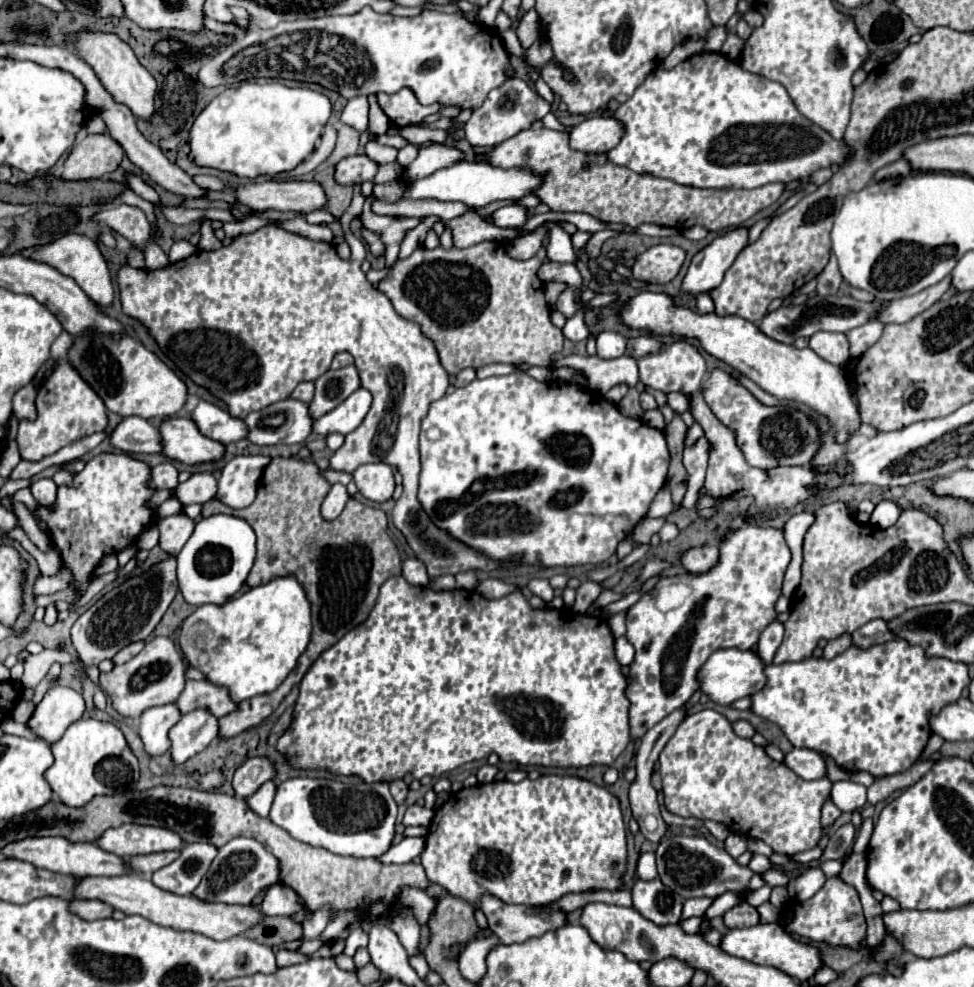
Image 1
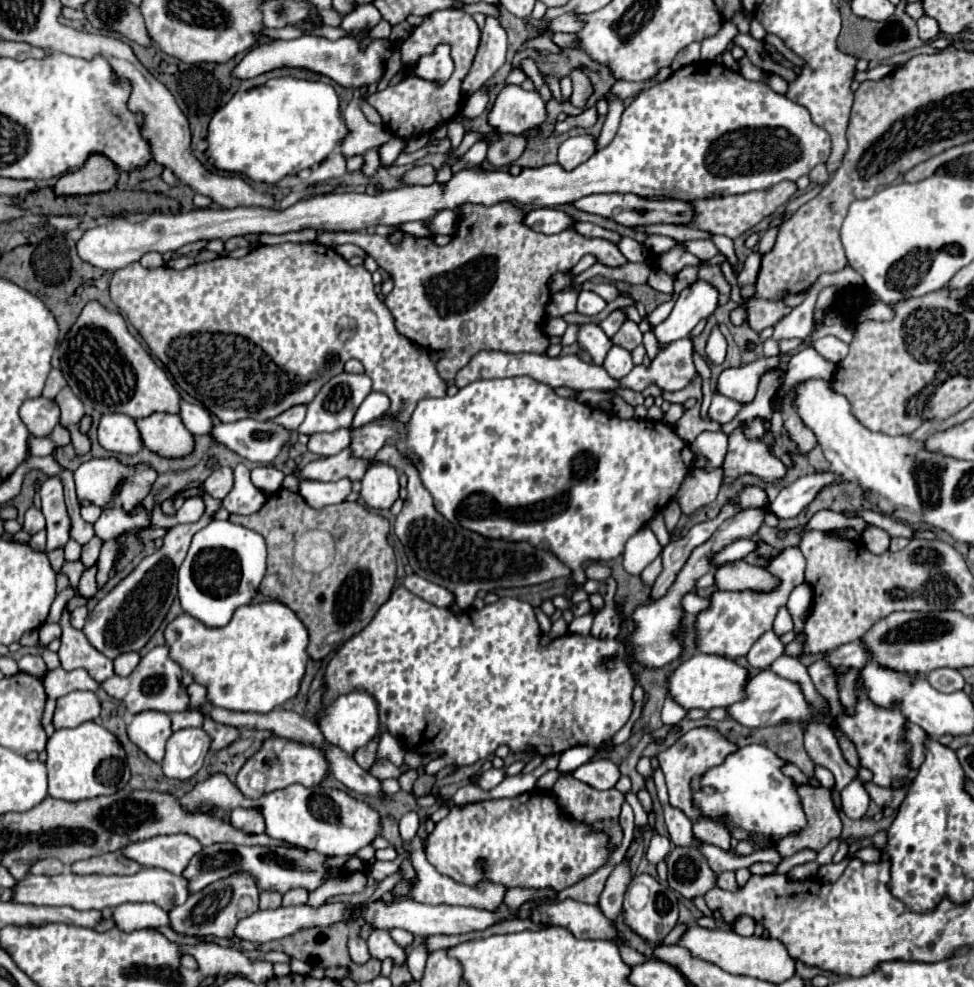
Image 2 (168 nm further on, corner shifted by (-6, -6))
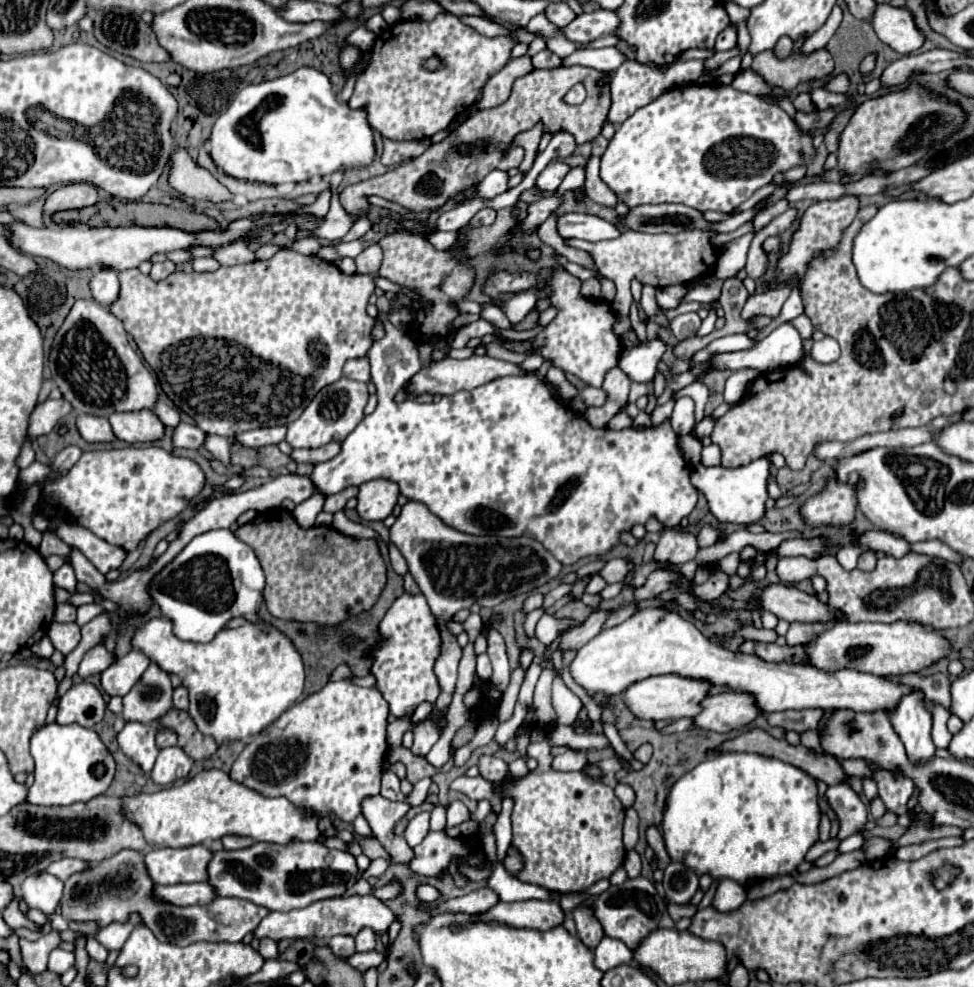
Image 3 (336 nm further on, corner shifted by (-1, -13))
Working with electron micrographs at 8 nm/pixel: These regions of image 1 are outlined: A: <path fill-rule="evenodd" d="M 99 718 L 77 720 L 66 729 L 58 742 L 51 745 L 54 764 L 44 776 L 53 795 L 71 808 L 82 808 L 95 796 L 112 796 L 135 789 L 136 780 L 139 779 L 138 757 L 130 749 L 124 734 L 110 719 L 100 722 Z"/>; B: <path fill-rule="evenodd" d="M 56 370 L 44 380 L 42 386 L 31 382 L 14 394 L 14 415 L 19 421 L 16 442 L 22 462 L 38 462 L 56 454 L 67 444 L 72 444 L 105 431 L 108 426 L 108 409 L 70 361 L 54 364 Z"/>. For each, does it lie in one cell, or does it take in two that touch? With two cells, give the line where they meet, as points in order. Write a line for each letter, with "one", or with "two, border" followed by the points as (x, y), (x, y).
A: one
B: two, border (37, 386), (34, 397), (35, 417), (33, 419), (22, 418), (18, 420)

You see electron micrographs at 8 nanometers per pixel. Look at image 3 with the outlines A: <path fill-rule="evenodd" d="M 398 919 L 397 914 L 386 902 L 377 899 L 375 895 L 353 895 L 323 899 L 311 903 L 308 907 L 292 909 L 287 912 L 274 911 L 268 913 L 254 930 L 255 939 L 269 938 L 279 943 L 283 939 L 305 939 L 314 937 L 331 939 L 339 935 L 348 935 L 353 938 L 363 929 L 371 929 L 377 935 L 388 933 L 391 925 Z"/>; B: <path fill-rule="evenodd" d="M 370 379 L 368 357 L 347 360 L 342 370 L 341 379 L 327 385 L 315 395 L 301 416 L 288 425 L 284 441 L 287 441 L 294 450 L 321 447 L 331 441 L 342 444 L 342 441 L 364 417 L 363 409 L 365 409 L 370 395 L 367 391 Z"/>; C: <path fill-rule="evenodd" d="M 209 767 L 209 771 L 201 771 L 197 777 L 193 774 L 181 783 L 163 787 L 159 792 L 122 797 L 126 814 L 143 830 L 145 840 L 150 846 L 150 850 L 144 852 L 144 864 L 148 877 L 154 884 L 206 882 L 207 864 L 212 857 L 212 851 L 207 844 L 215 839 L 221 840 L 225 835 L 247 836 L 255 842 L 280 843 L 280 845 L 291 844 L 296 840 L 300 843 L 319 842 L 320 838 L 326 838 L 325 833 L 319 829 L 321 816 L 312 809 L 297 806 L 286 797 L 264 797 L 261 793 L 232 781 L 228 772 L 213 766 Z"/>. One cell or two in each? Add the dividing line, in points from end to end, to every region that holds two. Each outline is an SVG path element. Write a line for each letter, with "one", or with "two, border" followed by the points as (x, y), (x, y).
A: one
B: two, border (342, 376), (355, 380), (368, 382)
C: two, border (207, 843), (178, 846), (150, 848)

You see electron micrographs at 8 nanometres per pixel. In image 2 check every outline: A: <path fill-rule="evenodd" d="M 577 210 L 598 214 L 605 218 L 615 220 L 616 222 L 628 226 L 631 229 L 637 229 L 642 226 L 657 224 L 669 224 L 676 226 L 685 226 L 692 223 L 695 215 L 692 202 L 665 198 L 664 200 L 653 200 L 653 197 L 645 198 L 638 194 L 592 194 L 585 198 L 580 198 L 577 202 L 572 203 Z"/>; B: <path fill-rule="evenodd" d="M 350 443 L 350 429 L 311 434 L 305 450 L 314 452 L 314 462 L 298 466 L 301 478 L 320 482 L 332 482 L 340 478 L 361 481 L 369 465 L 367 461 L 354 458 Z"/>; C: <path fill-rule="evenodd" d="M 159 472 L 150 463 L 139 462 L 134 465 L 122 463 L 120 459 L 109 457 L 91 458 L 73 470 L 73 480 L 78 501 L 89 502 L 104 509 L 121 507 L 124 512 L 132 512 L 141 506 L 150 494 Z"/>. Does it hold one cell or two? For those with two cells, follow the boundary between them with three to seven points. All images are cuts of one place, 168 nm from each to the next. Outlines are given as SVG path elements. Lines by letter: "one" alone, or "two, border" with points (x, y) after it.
A: one
B: two, border (349, 447), (333, 455), (314, 457)
C: one

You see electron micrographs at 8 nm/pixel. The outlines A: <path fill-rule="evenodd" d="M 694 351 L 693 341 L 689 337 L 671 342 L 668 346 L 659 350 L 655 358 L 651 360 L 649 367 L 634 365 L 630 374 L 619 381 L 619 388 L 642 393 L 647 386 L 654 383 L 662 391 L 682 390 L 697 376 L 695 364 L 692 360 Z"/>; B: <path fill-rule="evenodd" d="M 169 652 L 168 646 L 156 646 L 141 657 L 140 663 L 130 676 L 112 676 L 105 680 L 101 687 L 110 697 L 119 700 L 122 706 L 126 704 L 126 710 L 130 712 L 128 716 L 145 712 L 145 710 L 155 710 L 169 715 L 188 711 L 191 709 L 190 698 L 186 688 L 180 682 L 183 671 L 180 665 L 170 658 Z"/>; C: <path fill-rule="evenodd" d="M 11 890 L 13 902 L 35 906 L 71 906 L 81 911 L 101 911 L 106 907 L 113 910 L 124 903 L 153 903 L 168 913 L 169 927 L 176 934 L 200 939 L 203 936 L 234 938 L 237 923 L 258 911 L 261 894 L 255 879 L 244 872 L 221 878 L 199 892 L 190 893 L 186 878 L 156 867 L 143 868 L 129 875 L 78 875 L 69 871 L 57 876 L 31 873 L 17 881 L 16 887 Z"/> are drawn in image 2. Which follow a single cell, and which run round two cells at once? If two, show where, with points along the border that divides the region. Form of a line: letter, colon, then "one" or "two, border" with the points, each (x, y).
A: one
B: one
C: two, border (191, 893), (181, 904), (172, 907), (168, 912)

